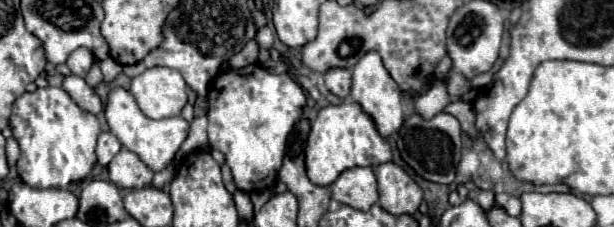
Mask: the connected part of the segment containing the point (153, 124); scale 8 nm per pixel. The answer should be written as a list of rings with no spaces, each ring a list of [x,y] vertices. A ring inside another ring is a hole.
[[[121,86],[111,88],[111,92],[107,94],[105,118],[107,118],[109,130],[119,138],[119,142],[127,150],[135,152],[153,172],[163,170],[173,160],[175,152],[179,150],[179,146],[183,144],[183,140],[189,134],[189,122],[183,116],[173,116],[173,118],[163,118],[163,120],[151,120],[151,118],[147,118],[139,110],[133,94],[129,90],[121,88]]]

